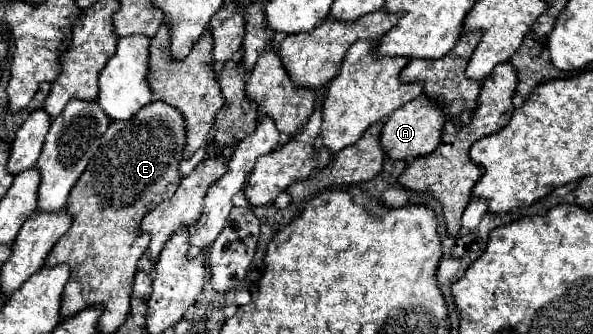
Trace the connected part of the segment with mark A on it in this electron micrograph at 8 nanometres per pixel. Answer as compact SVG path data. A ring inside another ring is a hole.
M419 95L417 99L409 101L407 105L399 107L389 115L389 119L383 123L379 143L389 159L411 163L421 155L429 155L429 151L433 151L439 145L443 123L445 115L441 113L441 107L437 107L427 95Z

